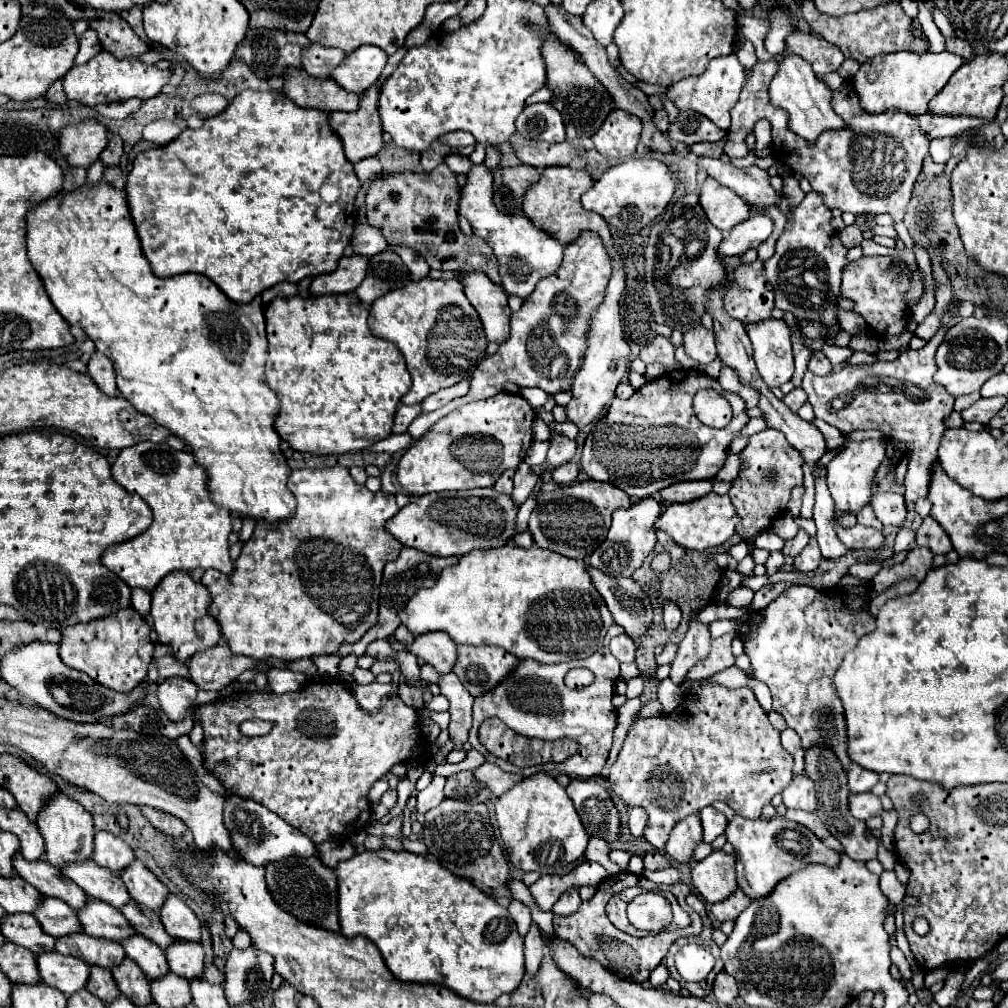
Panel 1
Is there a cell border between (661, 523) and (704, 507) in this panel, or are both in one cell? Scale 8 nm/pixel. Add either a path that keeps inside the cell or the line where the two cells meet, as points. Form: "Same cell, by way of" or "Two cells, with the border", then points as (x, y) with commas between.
Same cell, by way of (682, 519)

